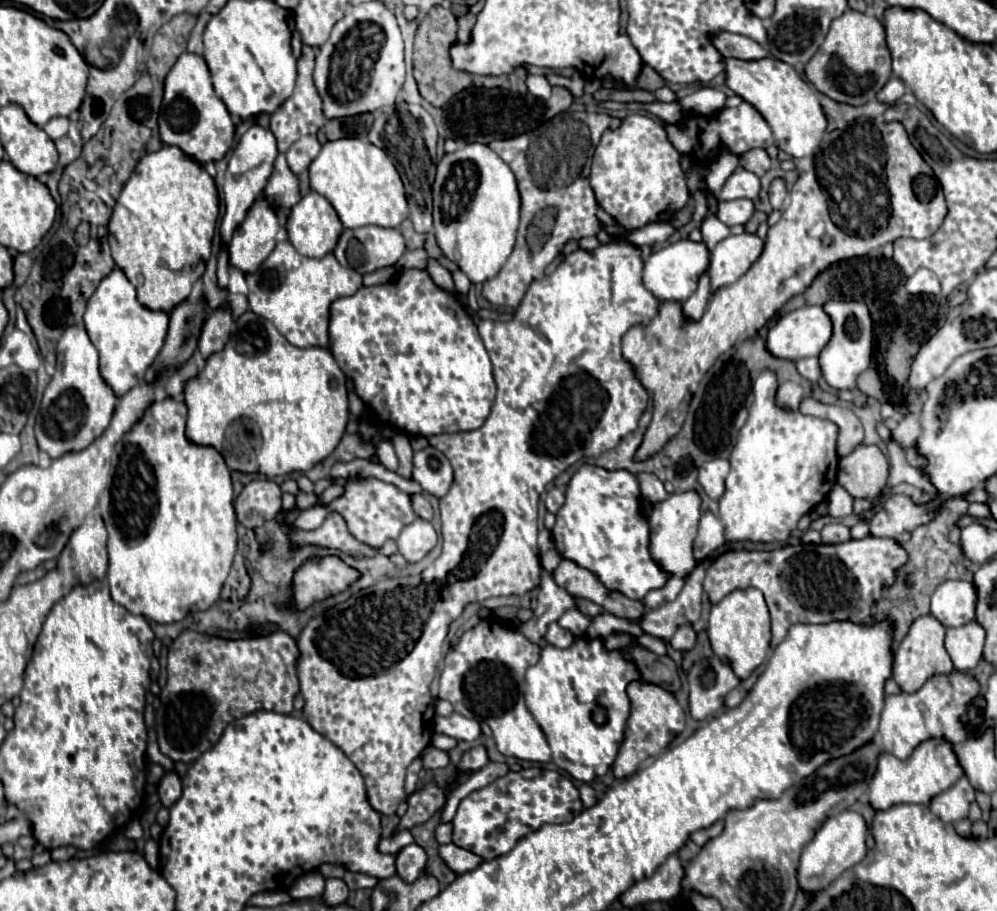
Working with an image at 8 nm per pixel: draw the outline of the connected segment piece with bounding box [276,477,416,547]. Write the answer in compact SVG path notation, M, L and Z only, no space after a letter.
M370 477L370 479L364 479L364 481L348 481L344 495L340 495L338 499L334 499L326 507L312 507L312 509L300 511L298 517L292 523L288 523L288 519L286 519L284 513L280 513L276 517L276 523L280 527L292 527L292 529L314 529L314 527L322 525L322 521L326 519L326 515L330 511L340 513L346 519L350 533L358 541L368 543L372 547L382 547L382 543L386 539L398 539L402 527L406 523L412 523L416 519L414 509L410 507L410 495L408 493L400 491L398 487L394 487L390 483L384 483L380 479Z

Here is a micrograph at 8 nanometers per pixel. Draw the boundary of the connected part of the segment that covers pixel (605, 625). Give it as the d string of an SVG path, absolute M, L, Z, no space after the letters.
M610 613L594 615L590 619L590 627L588 627L586 633L588 633L588 637L610 637L610 635L616 635L616 633L626 633L626 635L632 635L632 637L646 635L640 625L626 621L626 619L618 619Z

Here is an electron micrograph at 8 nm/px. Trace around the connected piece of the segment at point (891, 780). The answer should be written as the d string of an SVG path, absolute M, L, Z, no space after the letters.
M932 739L920 743L916 751L910 755L910 759L906 761L900 761L890 753L882 753L878 755L878 765L870 779L870 805L874 811L884 811L900 803L928 805L934 795L950 789L960 779L960 775L962 775L962 767L958 767L958 761L954 759L954 751L950 743L946 743L944 739Z

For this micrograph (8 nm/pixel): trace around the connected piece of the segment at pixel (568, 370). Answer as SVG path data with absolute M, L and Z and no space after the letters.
M612 235L610 243L600 243L600 247L596 247L594 251L574 251L570 255L564 257L564 261L558 265L558 269L540 279L534 281L526 293L526 297L522 299L518 311L514 313L512 321L492 321L492 319L480 319L478 321L478 333L484 341L484 347L490 355L492 367L494 367L494 379L496 379L496 387L498 387L498 395L494 399L492 411L488 415L488 419L484 421L482 427L474 429L474 431L458 431L458 433L442 433L442 435L432 435L428 437L430 445L434 445L436 449L440 449L452 469L454 469L454 483L450 487L450 491L440 497L440 519L442 519L442 553L440 557L428 567L428 571L424 571L420 575L420 579L428 581L428 583L438 583L440 579L448 579L448 585L444 591L440 591L440 599L434 603L434 609L430 611L428 619L422 623L422 635L418 639L418 623L408 623L408 621L418 621L418 619L404 619L404 609L398 605L390 605L390 607L382 607L382 591L380 591L380 583L368 587L368 589L360 589L358 593L350 595L346 601L326 609L322 615L312 615L306 623L306 627L300 631L300 637L296 641L298 645L298 663L296 663L296 671L298 671L298 681L300 681L300 693L306 701L302 715L304 719L308 719L310 727L314 727L318 733L322 733L324 737L328 737L338 749L344 751L344 755L358 767L358 771L364 777L366 783L366 799L370 803L370 807L382 815L394 815L398 805L404 801L406 791L404 791L404 777L406 777L406 769L408 765L430 745L432 735L434 735L434 701L430 695L430 683L436 675L436 667L442 659L442 643L448 635L450 623L456 621L464 607L468 603L482 603L490 597L498 597L498 595L522 595L530 589L534 589L538 585L538 575L540 575L540 555L538 555L538 547L536 547L536 535L538 535L538 499L540 493L546 489L546 483L554 481L554 477L558 477L558 473L562 473L564 469L568 469L572 463L580 461L582 457L596 457L612 447L616 447L620 443L620 439L624 439L628 433L632 433L638 427L638 421L644 413L644 409L648 407L650 401L650 393L642 387L640 379L634 373L634 367L622 357L622 349L620 349L620 339L622 335L634 327L634 325L648 325L654 315L660 311L660 301L644 287L642 283L642 269L644 269L644 261L642 261L642 251L640 247L636 247L634 243L630 243L626 237L622 235Z

